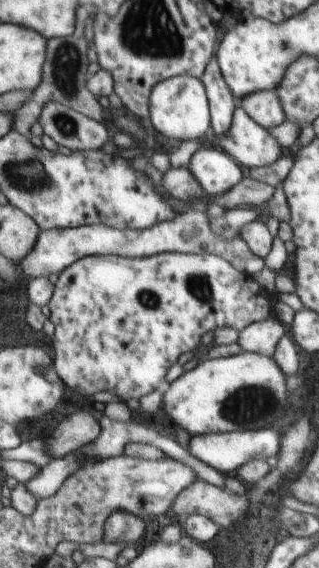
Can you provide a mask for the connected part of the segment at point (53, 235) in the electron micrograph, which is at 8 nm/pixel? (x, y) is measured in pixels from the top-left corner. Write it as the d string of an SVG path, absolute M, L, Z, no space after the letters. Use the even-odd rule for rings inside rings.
M183 211L171 221L155 224L146 230L118 230L105 224L81 226L78 228L41 230L33 249L20 259L19 266L28 279L40 278L61 273L77 260L89 256L108 256L113 254L126 258L144 258L163 252L183 252L186 254L213 254L226 258L235 269L244 274L259 273L265 267L265 260L255 254L241 237L225 241L210 228L210 218L202 211Z

